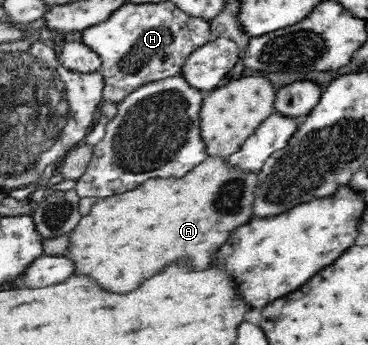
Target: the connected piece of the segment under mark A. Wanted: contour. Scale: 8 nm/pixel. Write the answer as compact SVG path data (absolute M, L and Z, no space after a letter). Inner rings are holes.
M208 156L183 177L155 177L135 189L99 199L91 207L91 215L83 217L71 235L69 257L77 263L77 273L95 277L105 289L129 293L145 279L163 271L169 263L191 257L199 269L207 269L213 255L230 241L237 229L255 216L255 193L260 185L261 170L243 170L226 157Z

